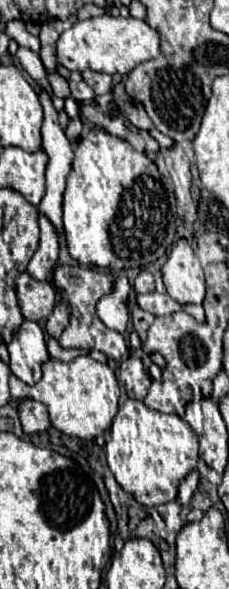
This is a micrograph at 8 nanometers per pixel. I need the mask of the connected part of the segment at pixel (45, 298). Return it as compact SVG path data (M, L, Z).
M27 272L17 278L17 302L25 318L33 322L47 320L55 306L55 290L49 282L33 280Z

